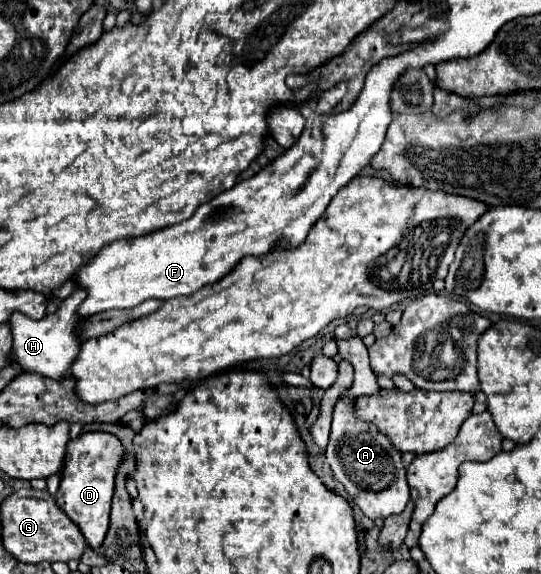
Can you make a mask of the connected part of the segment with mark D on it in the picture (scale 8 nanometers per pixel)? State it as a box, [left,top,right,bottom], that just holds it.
[55,431,125,549]

